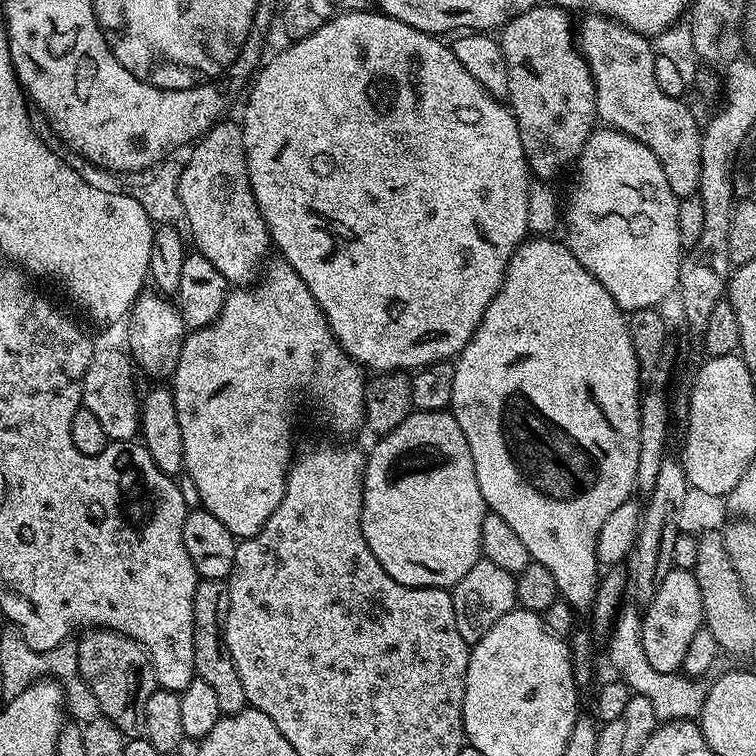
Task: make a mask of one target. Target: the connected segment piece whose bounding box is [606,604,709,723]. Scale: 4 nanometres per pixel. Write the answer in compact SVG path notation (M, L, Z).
M630 604L621 607L606 642L608 643L608 658L617 671L615 673L635 695L650 700L650 706L653 707L659 721L668 723L672 720L699 719L709 683L702 678L654 670L654 666L646 661L645 651L642 649L641 622L642 616L638 608L636 610Z

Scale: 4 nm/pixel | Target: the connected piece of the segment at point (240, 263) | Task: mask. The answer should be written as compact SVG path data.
M228 118L221 119L195 141L192 150L176 180L177 196L181 200L184 220L186 225L188 224L187 235L191 243L192 240L196 243L195 251L205 256L218 269L218 274L228 280L229 285L251 285L265 263L264 255L267 254L268 248L270 252L270 237L250 186L244 149L244 129L239 123L231 124Z

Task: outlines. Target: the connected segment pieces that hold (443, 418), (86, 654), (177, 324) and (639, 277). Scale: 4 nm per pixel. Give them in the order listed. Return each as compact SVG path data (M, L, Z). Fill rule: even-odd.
M413 410L402 426L375 442L364 466L360 525L366 546L394 582L417 590L451 589L482 559L480 539L486 515L462 426L448 410Z
M93 628L85 631L76 640L78 648L78 670L80 677L88 684L88 691L91 699L96 704L99 711L125 738L140 738L144 735L144 719L146 718L146 698L155 692L158 685L156 675L152 669L152 659L148 656L148 651L136 640L131 640L129 636L123 636L121 632L112 632L108 628Z
M145 290L132 303L132 309L128 311L126 317L126 325L128 324L128 344L126 343L126 351L132 358L132 363L137 369L140 368L148 376L153 376L154 381L164 382L171 377L178 366L178 358L180 351L184 345L186 335L186 325L180 316L180 309L176 307L171 299L165 298L161 293L155 290Z
M600 126L592 131L586 146L582 146L580 159L574 165L576 189L566 200L562 224L568 227L568 249L606 286L610 298L618 302L625 313L643 308L656 308L668 295L677 291L680 283L682 249L678 238L678 206L680 200L670 190L662 162L654 158L654 150L624 132L611 126Z

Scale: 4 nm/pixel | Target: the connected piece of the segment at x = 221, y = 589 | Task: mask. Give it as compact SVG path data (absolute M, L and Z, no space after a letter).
M200 580L197 583L194 590L194 666L198 679L207 682L214 690L221 713L226 716L249 707L246 690L242 690L242 678L238 678L238 670L224 637L229 610L230 590L225 581Z

